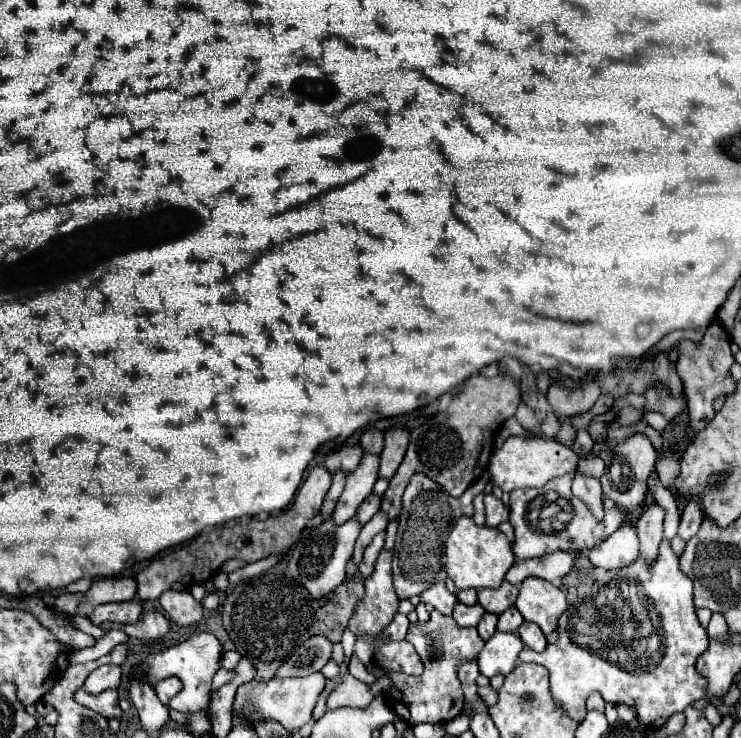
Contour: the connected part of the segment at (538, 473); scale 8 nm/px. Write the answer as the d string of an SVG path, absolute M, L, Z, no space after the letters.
M515 436L507 438L505 444L493 454L489 474L493 484L503 492L511 492L513 488L543 488L543 484L547 484L551 478L573 472L577 468L577 462L579 458L575 458L575 452L569 446L559 444L557 440Z

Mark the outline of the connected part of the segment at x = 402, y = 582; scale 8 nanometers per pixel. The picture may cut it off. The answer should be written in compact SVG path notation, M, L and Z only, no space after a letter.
M425 474L413 476L403 494L401 522L393 548L393 586L401 600L411 598L413 594L421 594L423 590L447 578L443 554L445 540L457 522L457 516L461 516L457 506L459 502L453 502L453 498L431 478Z

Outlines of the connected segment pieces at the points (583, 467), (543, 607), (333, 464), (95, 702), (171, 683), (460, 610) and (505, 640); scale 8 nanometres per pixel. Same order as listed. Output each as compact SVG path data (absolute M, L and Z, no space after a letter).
M595 458L595 460L581 460L579 462L579 470L583 474L591 474L591 476L599 478L603 474L603 470L605 470L605 462L599 460L599 458Z
M527 578L519 588L515 608L527 622L535 622L545 636L557 630L557 620L567 608L565 594L551 582L541 578Z
M359 444L357 446L343 446L325 458L325 468L329 468L329 472L337 472L337 470L353 472L361 458L363 458L363 448Z
M79 688L73 694L73 698L79 704L103 714L105 718L109 718L109 716L117 716L119 718L121 716L121 708L119 708L119 702L117 702L117 690L109 688L109 690L103 690L101 694L89 694L85 688Z
M165 678L161 680L159 684L155 684L155 692L157 692L157 698L169 706L169 700L181 690L181 680L179 678Z
M457 604L455 610L453 610L453 618L459 626L477 626L479 620L483 618L485 610L479 606L479 604L473 604L473 606L463 606L463 604Z
M495 632L495 636L491 636L491 640L485 642L483 650L477 656L479 672L487 678L493 678L495 674L507 676L515 668L521 650L523 642L519 634Z

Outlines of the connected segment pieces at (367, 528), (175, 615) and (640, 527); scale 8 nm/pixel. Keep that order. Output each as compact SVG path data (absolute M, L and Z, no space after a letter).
M381 510L381 512L377 512L377 514L363 526L363 530L361 530L361 534L359 534L357 542L355 542L355 550L353 550L353 562L355 562L355 564L359 564L359 558L363 558L363 550L365 550L365 546L373 540L373 536L379 534L379 532L383 532L383 530L387 528L387 522L389 522L389 516Z
M167 590L161 594L161 608L177 626L197 624L203 616L203 606L189 590Z
M653 504L639 516L635 524L641 542L641 556L645 556L647 562L653 562L659 552L659 542L663 538L663 518L665 510L659 504Z

